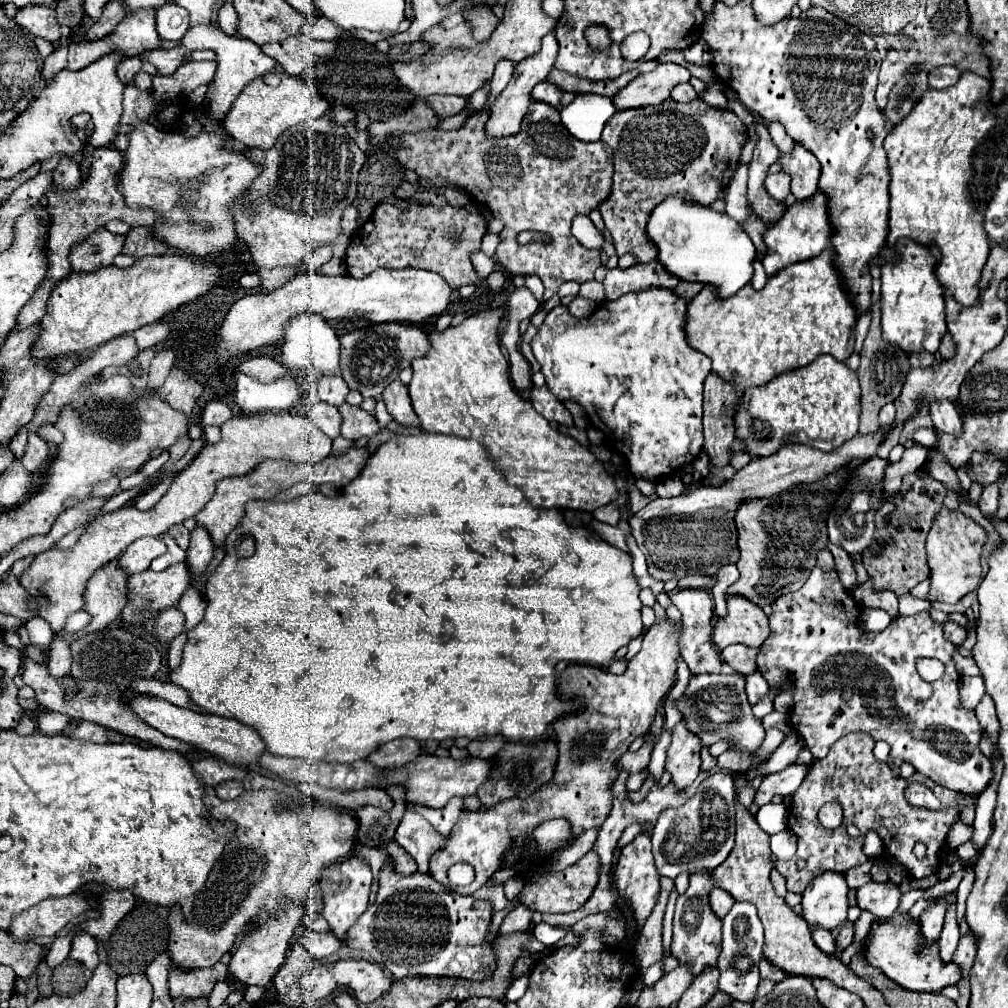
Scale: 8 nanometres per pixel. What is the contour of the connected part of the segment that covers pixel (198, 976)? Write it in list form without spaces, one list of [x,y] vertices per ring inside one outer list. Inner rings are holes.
[[[217,962],[209,968],[195,968],[195,970],[185,970],[179,966],[169,968],[169,990],[171,996],[205,996],[211,994],[215,982],[225,980],[227,976],[227,966]]]

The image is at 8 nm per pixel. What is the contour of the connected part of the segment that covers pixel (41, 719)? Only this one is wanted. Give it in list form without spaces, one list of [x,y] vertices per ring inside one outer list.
[[[47,710],[45,714],[37,716],[37,726],[43,734],[61,734],[67,724],[69,724],[69,716],[61,712]]]

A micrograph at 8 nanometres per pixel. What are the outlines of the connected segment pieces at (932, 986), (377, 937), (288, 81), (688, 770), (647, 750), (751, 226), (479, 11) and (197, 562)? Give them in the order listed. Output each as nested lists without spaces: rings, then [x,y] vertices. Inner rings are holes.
[[[895,912],[895,916],[891,916],[891,920],[873,920],[869,936],[865,938],[863,944],[863,954],[867,958],[868,963],[878,967],[893,982],[897,982],[899,986],[913,992],[937,992],[943,990],[947,986],[955,986],[961,980],[961,968],[951,960],[951,962],[943,962],[943,958],[939,956],[939,944],[923,944],[923,936],[919,936],[919,920],[911,918],[909,912]]]
[[[389,856],[379,870],[379,890],[375,904],[369,906],[359,920],[349,928],[345,944],[355,950],[363,950],[381,964],[393,980],[405,980],[411,976],[449,976],[449,978],[463,978],[473,982],[483,982],[493,976],[497,968],[497,954],[491,942],[487,942],[487,934],[491,928],[493,906],[489,900],[461,896],[443,884],[439,884],[429,874],[413,872],[413,874],[399,874],[395,870],[395,860]]]
[[[271,72],[253,80],[243,90],[239,100],[235,100],[233,108],[227,112],[223,124],[227,132],[247,148],[271,148],[287,128],[305,120],[317,120],[327,108],[329,102],[305,80],[287,73]]]
[[[681,720],[675,728],[673,728],[673,732],[671,732],[671,744],[669,744],[669,750],[667,750],[667,764],[665,764],[665,768],[671,772],[671,780],[675,782],[675,786],[679,786],[679,788],[687,788],[687,786],[691,786],[695,780],[697,780],[697,776],[699,776],[699,772],[701,772],[701,744],[699,744],[699,736],[697,734],[693,734],[687,726],[685,726],[685,720]]]
[[[645,736],[645,744],[637,750],[637,752],[625,752],[621,758],[619,758],[619,764],[615,764],[615,768],[619,768],[619,772],[627,772],[627,774],[637,774],[641,770],[647,768],[649,764],[649,758],[651,758],[651,744]]]
[[[747,204],[747,212],[749,212],[749,216],[747,216],[747,220],[741,222],[741,226],[743,226],[743,230],[747,230],[747,234],[751,236],[753,244],[755,244],[755,248],[757,248],[759,258],[763,258],[765,252],[767,252],[767,246],[765,246],[763,236],[765,236],[765,232],[767,232],[769,228],[773,228],[777,222],[765,222],[763,218],[759,218],[759,214],[753,212],[753,206],[751,206],[751,204]]]
[[[473,6],[473,8],[467,8],[465,12],[465,20],[473,24],[473,36],[483,42],[487,40],[487,36],[495,30],[495,26],[499,24],[499,20],[489,12],[487,6]]]
[[[197,524],[195,530],[191,532],[191,544],[187,548],[187,564],[191,566],[193,576],[207,570],[207,566],[213,558],[213,548],[215,546],[213,546],[211,534],[201,524]]]

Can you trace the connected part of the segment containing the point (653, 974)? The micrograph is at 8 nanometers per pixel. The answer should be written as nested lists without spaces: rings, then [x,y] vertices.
[[[658,964],[650,966],[642,973],[642,981],[645,985],[653,985],[662,977],[661,967]]]

